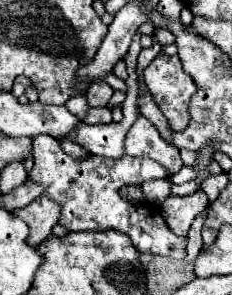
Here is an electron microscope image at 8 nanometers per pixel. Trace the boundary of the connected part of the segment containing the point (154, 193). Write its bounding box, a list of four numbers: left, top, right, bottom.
[140,179,172,205]

